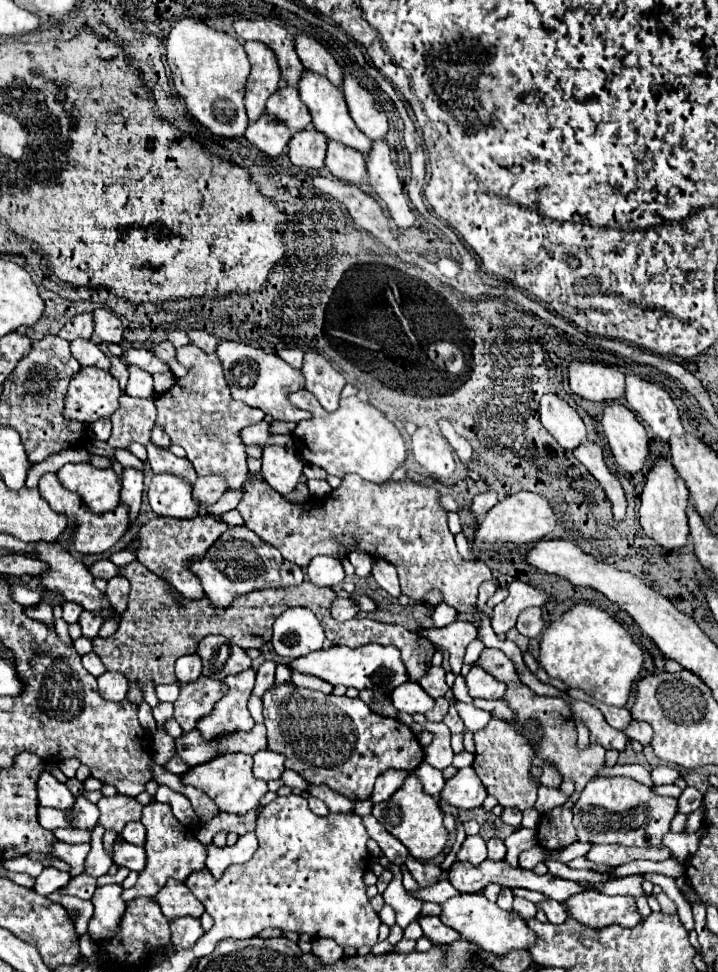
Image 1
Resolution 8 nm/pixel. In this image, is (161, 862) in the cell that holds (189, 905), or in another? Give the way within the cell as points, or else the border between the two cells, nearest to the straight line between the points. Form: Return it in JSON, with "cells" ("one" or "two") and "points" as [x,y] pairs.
{"cells":"two","points":[[151,897],[154,897],[164,887],[164,884],[167,884],[167,881],[169,879],[184,882]]}

